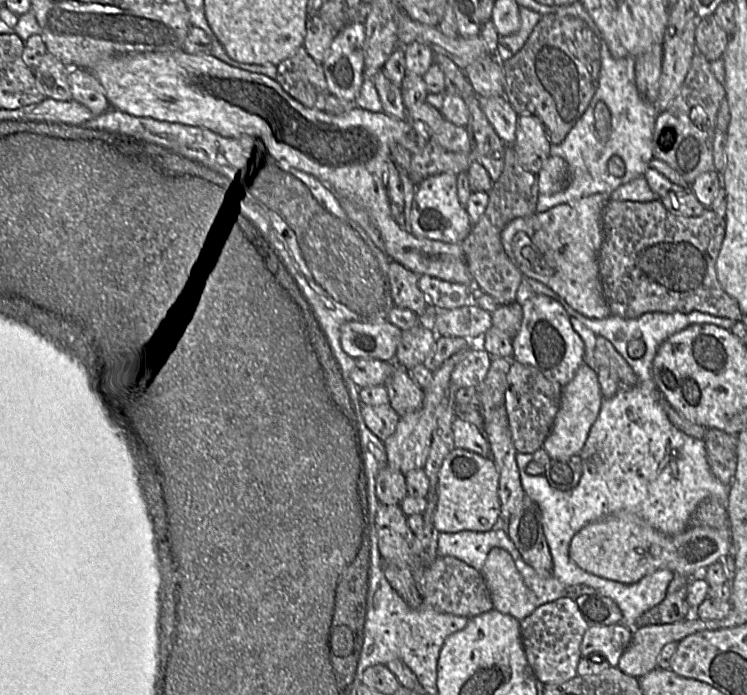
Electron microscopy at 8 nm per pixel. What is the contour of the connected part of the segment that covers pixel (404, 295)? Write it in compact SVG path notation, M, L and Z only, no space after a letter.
M390 260L388 278L394 306L409 309L419 318L426 313L429 302L419 288L418 275Z

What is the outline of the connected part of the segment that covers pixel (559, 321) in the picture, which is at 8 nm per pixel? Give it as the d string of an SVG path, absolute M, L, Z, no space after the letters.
M535 294L521 307L523 317L520 329L512 339L512 359L537 368L546 378L556 381L561 387L567 385L574 377L578 367L584 363L584 344L573 330L570 324L570 316L559 302L545 295Z

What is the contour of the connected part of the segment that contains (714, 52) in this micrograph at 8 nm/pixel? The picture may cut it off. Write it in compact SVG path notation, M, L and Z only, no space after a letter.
M714 14L698 18L695 30L696 51L709 62L721 58L729 41L729 35L718 24Z

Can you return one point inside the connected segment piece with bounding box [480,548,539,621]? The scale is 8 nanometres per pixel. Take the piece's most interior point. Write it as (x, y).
(510, 595)

